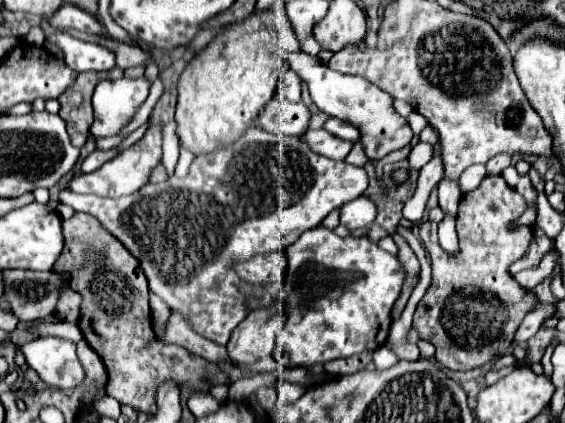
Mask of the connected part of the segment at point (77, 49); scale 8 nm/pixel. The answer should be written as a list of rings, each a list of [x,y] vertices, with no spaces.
[[[54,32],[46,36],[46,42],[58,46],[58,50],[64,54],[64,62],[78,72],[88,72],[88,70],[100,72],[114,68],[114,54],[102,50],[102,46],[78,40],[66,32]]]

